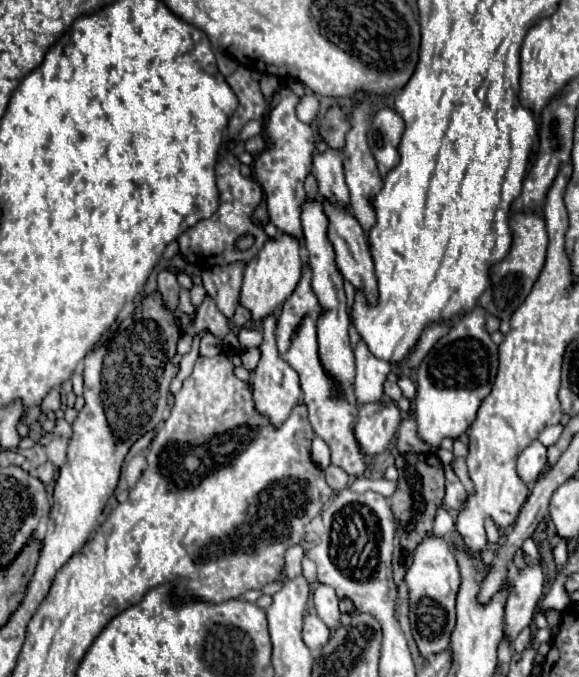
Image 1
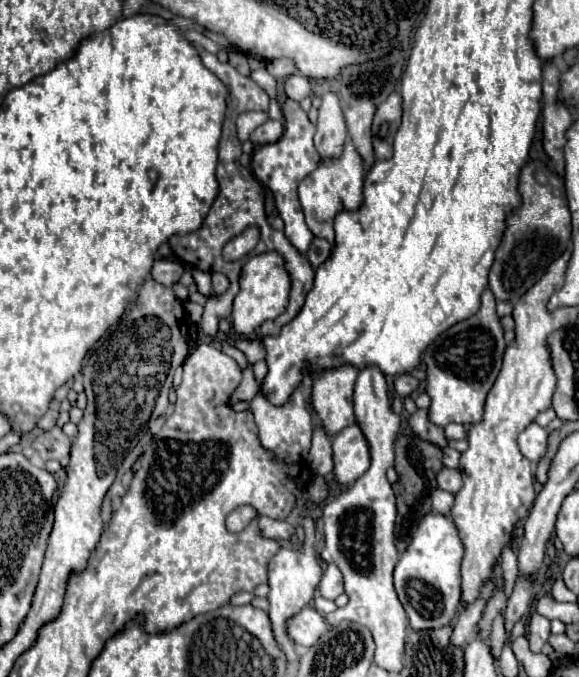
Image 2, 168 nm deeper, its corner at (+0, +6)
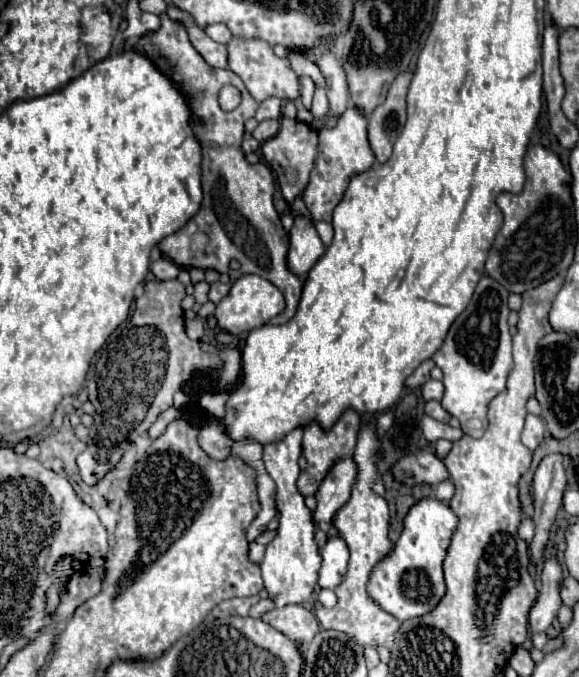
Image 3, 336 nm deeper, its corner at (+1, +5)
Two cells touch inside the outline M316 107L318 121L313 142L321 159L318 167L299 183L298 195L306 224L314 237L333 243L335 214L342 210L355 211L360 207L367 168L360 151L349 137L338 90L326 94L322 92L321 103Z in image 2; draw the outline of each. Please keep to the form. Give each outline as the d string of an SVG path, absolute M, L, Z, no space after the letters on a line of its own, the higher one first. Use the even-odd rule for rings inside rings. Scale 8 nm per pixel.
M338 90L322 92L318 104L318 121L313 138L320 157L340 155L344 141L349 137Z
M347 137L340 155L321 157L318 167L309 176L301 180L298 186L299 200L305 215L305 221L314 237L324 238L333 243L335 214L342 210L355 211L363 199L364 175L367 171L364 159L357 150L354 141Z

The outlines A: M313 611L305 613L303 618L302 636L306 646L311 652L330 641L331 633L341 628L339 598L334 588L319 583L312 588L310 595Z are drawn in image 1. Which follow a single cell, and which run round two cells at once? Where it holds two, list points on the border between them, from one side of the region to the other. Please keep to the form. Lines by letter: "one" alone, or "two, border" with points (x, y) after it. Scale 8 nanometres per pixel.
A: two, border (313, 610), (322, 621), (332, 631)

